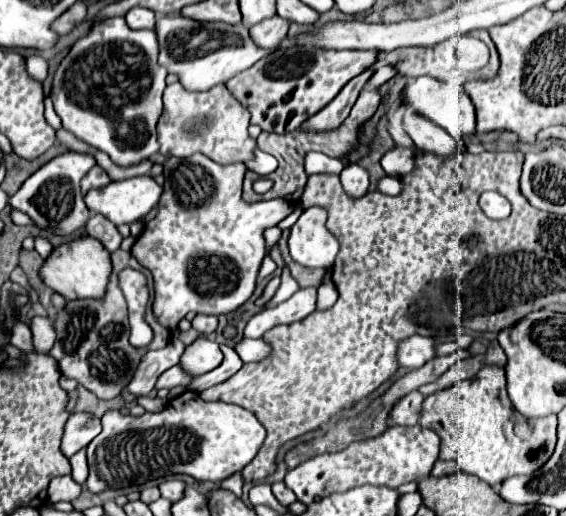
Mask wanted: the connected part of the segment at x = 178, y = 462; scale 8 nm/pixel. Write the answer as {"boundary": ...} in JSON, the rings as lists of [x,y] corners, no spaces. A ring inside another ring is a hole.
{"boundary":[[[186,390],[184,394],[172,398],[160,412],[146,412],[142,416],[122,416],[118,410],[108,410],[102,416],[102,428],[104,430],[86,448],[90,466],[86,486],[90,492],[102,492],[108,488],[128,488],[132,484],[144,484],[148,480],[156,480],[168,474],[188,474],[202,482],[222,482],[234,472],[242,472],[242,468],[254,460],[260,450],[260,444],[266,438],[266,428],[250,410],[226,402],[204,402],[194,390]]]}

